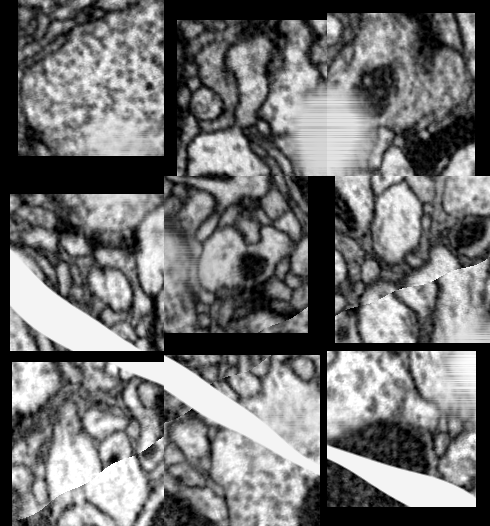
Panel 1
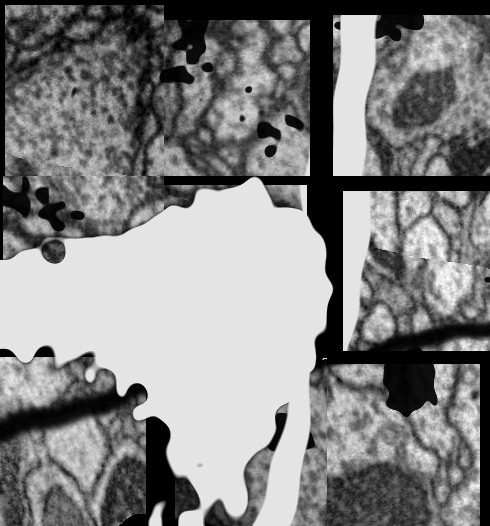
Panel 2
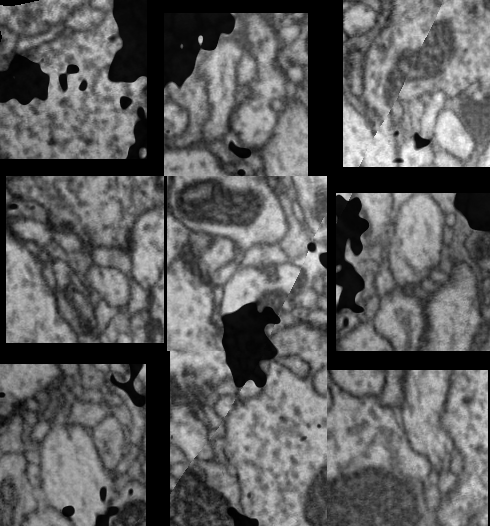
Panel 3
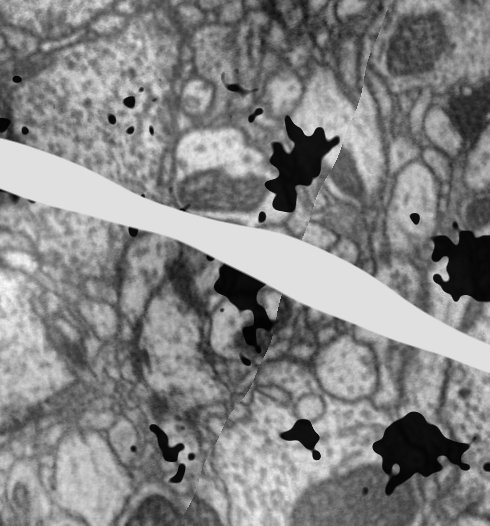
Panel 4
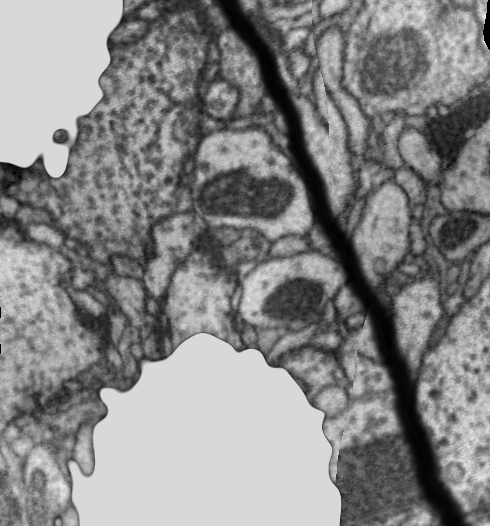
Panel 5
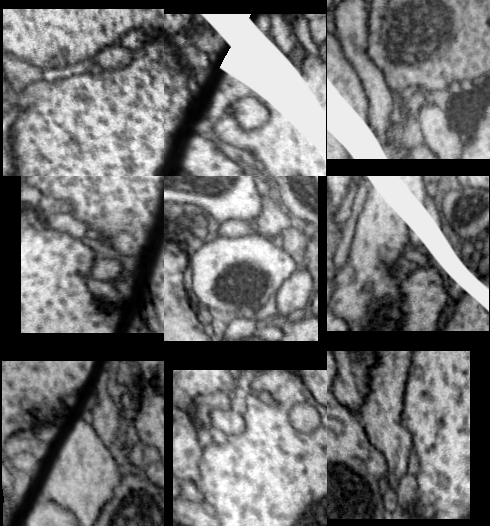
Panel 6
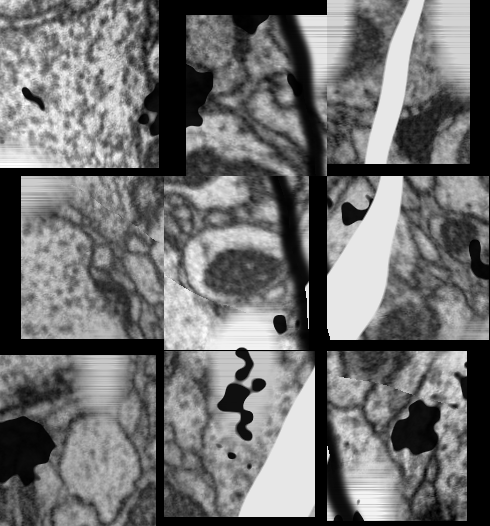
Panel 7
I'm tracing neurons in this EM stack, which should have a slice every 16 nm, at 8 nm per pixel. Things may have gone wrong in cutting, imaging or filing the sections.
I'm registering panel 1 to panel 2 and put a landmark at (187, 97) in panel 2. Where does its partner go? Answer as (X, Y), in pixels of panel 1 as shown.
(246, 91)

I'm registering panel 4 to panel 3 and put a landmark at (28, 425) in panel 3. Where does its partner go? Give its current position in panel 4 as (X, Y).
(41, 428)

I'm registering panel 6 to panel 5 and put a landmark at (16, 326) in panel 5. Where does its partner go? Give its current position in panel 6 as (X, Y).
(25, 314)

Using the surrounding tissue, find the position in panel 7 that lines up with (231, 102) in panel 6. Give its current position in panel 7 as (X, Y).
(267, 75)

